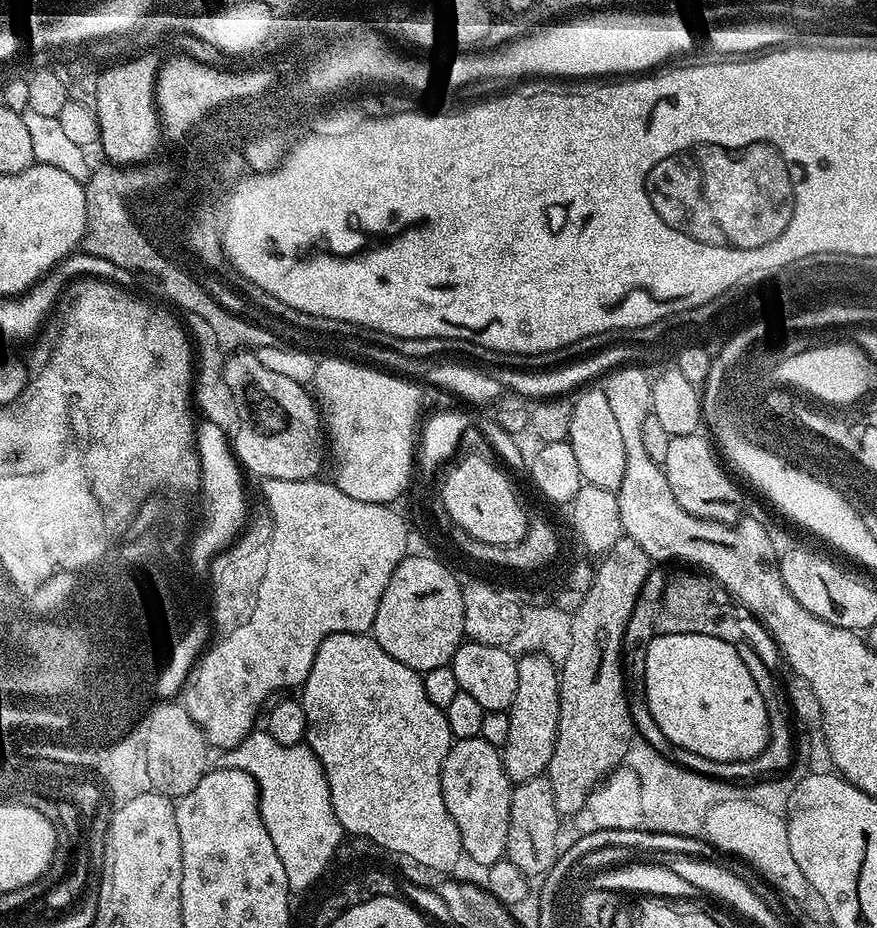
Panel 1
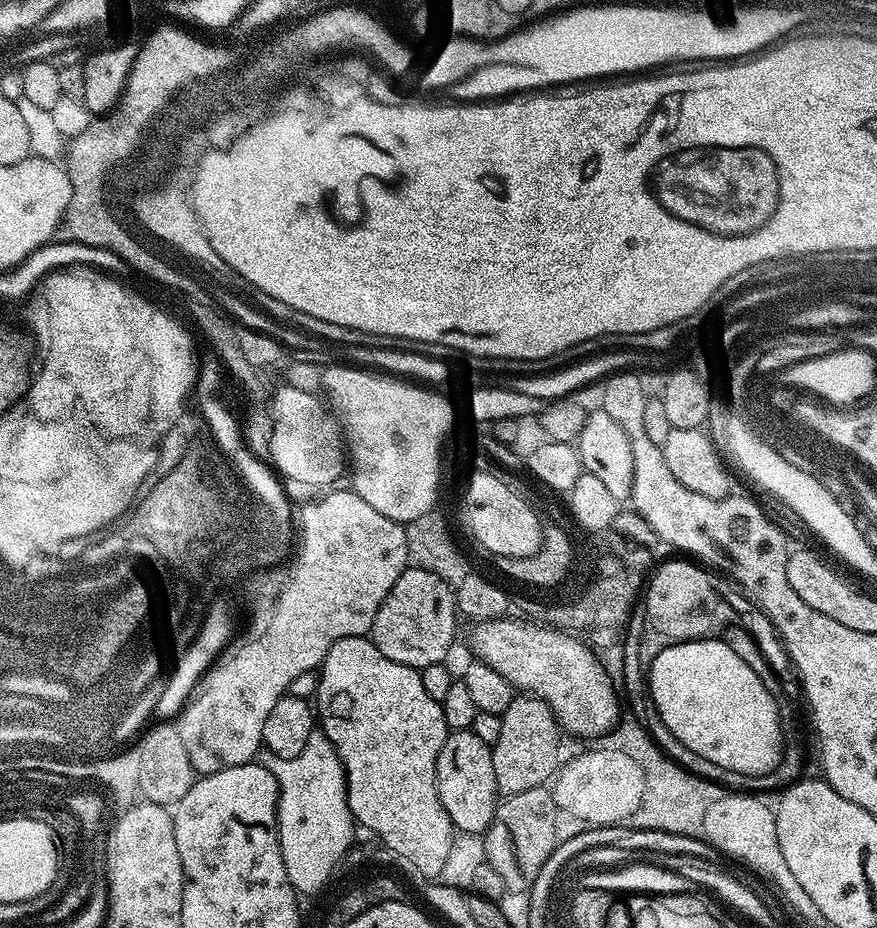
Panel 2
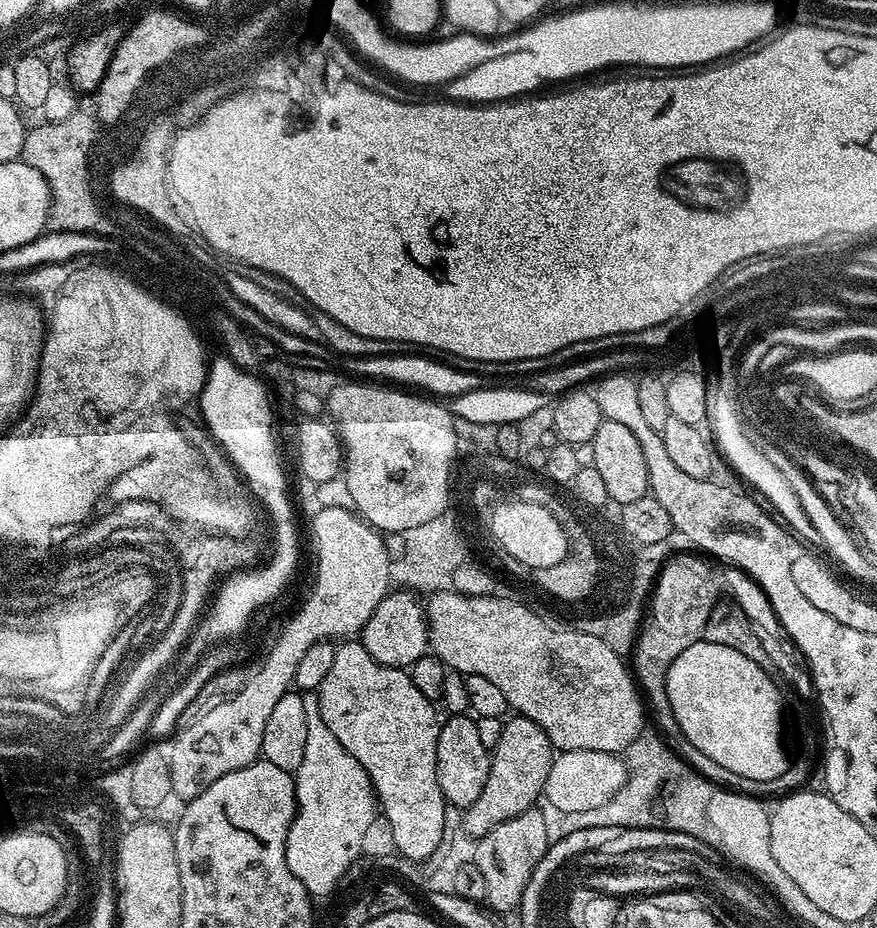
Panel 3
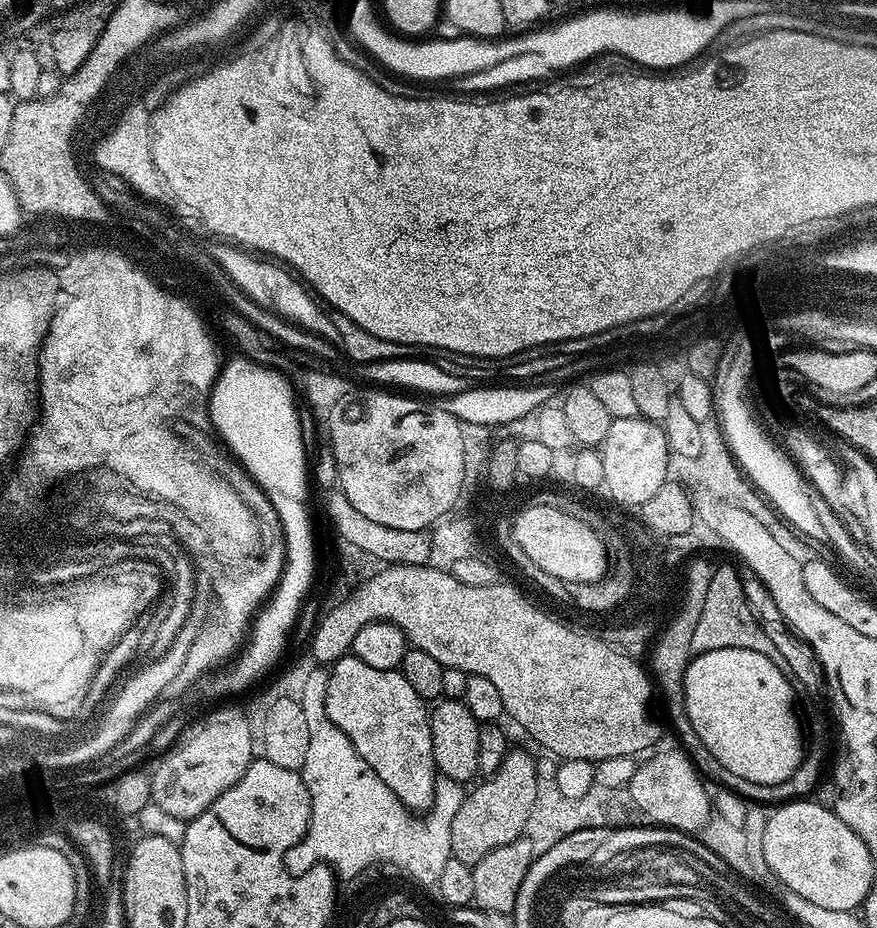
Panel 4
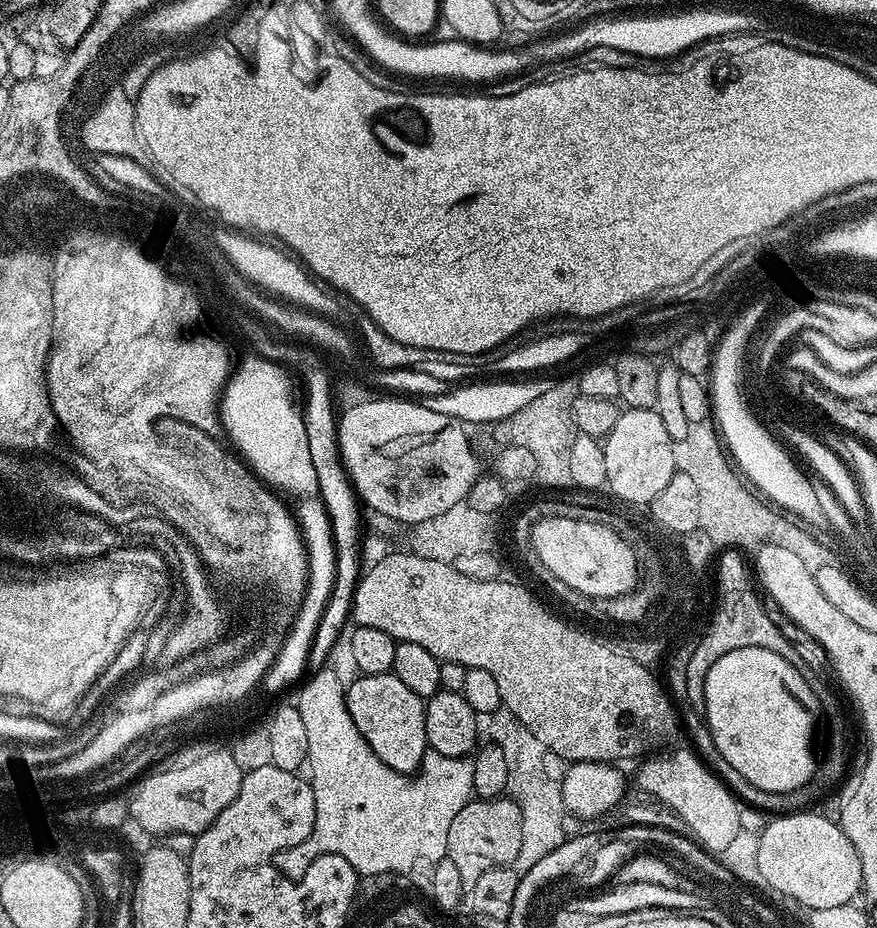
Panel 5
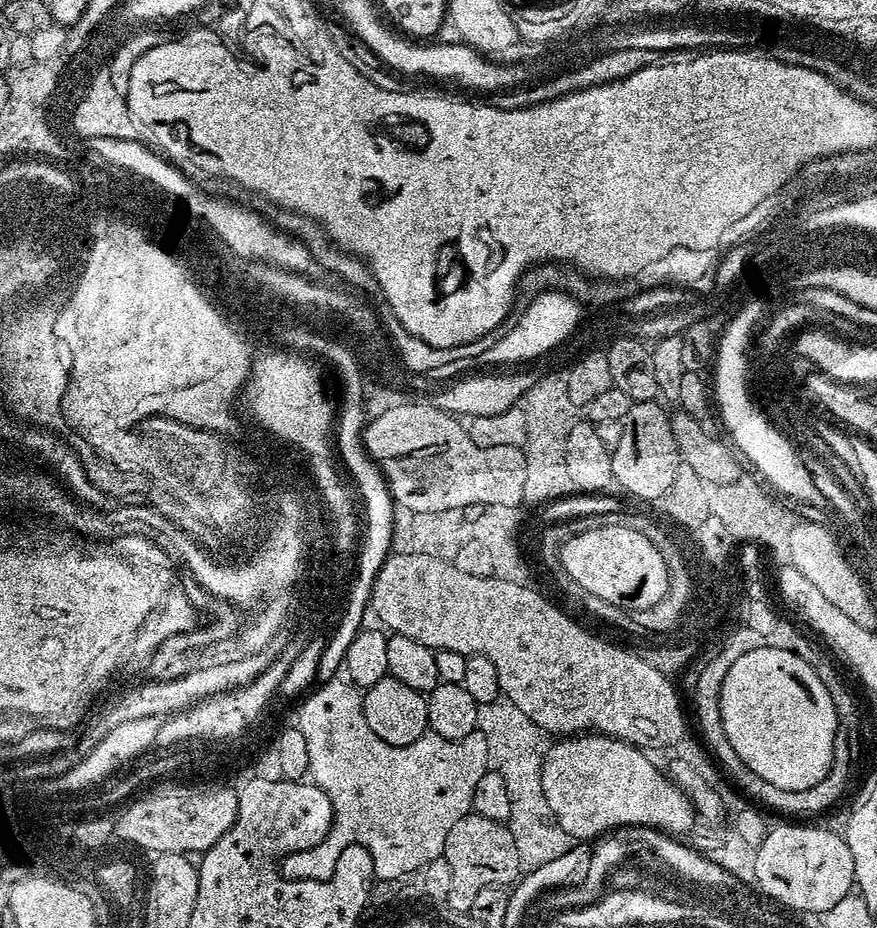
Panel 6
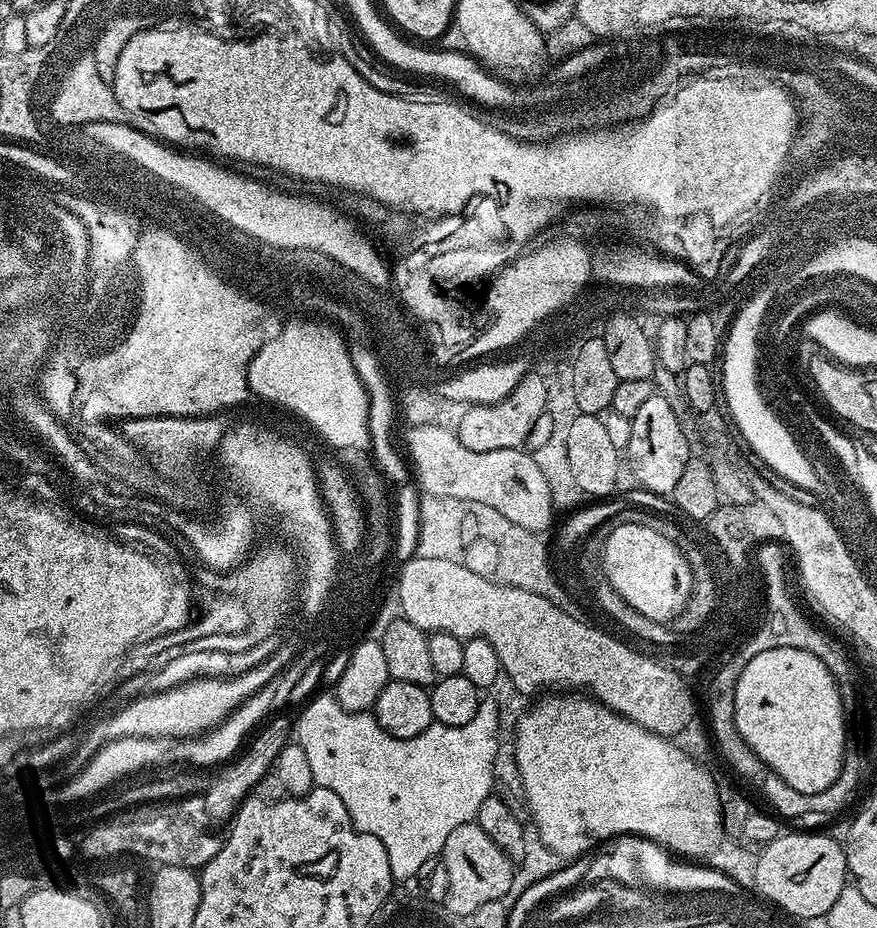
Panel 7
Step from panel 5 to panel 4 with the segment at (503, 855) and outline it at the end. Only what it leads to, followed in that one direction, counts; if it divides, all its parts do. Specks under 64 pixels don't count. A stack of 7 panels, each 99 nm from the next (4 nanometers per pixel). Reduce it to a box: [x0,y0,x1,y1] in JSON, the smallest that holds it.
[450,750,538,865]

